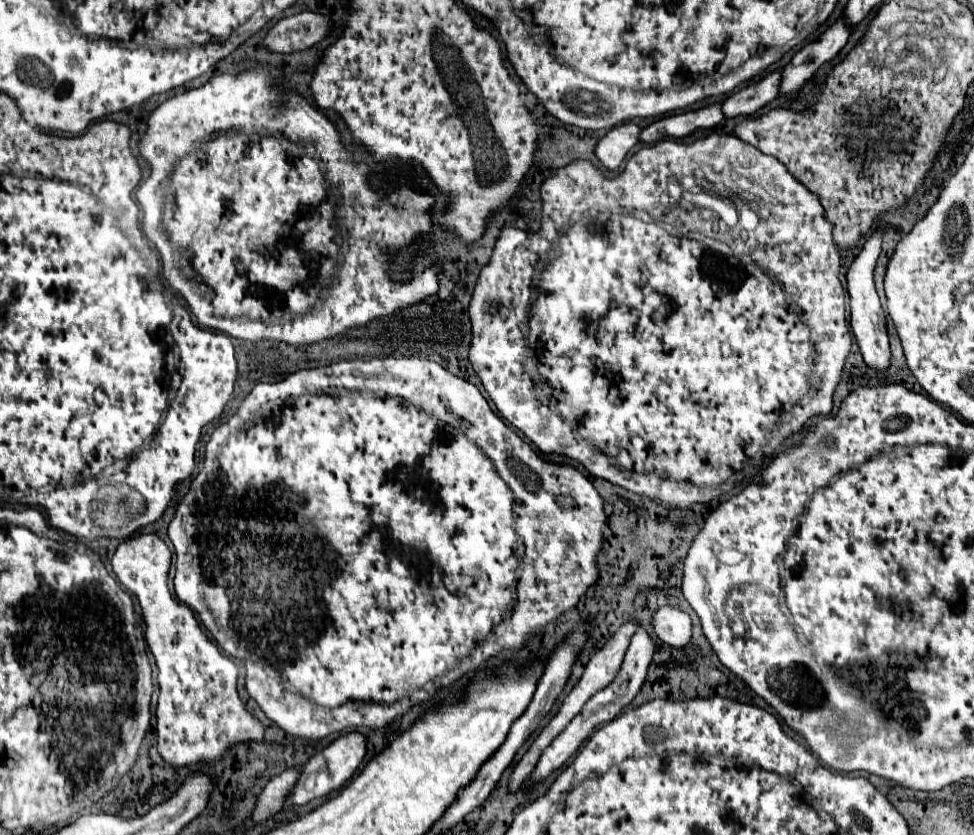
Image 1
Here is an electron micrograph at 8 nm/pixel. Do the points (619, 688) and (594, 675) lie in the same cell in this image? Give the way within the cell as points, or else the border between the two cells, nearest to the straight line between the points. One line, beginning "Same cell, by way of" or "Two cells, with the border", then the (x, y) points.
Two cells, with the border (551, 742), (567, 728), (573, 721), (573, 718), (579, 715), (583, 706), (599, 690), (606, 688), (615, 679), (623, 663), (631, 638), (638, 627)

